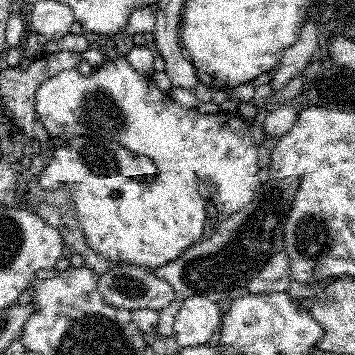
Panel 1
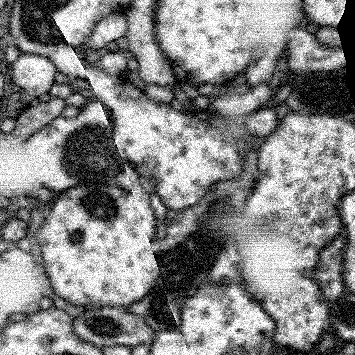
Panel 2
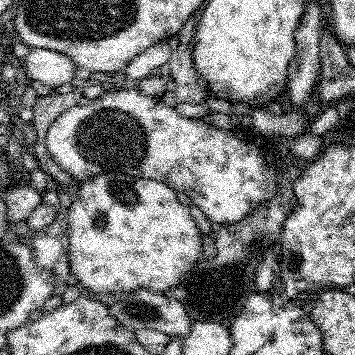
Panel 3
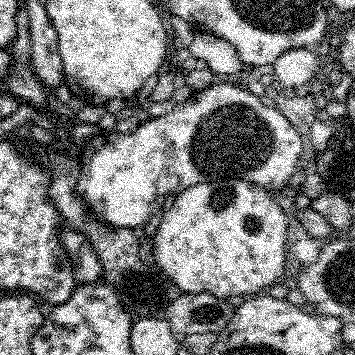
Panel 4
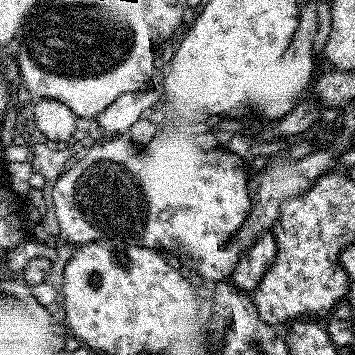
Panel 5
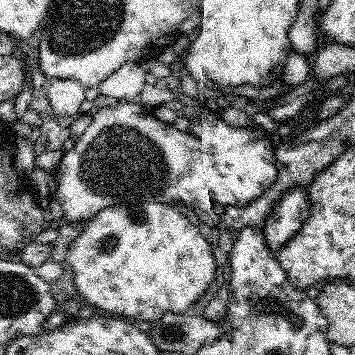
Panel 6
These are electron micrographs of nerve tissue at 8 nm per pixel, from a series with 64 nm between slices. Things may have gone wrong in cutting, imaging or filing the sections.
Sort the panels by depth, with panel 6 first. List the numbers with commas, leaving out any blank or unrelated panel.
6, 5, 4, 3, 2, 1

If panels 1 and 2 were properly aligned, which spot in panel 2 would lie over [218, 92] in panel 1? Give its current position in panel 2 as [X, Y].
[194, 90]

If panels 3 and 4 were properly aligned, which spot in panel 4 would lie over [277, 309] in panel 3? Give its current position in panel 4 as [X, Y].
[81, 310]

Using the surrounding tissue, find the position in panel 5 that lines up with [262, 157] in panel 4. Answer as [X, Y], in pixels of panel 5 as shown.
[83, 210]

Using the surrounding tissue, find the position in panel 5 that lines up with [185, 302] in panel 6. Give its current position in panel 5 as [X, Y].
[166, 342]

